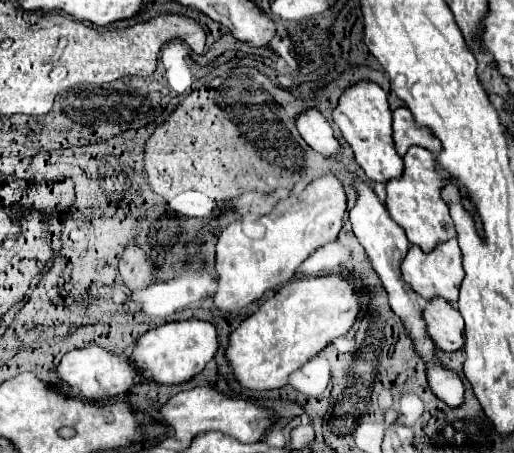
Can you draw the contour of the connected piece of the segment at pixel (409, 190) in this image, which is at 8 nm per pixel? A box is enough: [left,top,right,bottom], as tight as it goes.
[385,146,455,250]

